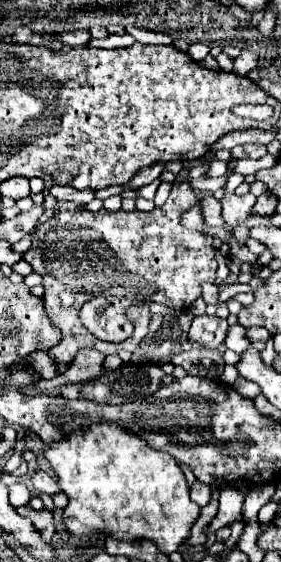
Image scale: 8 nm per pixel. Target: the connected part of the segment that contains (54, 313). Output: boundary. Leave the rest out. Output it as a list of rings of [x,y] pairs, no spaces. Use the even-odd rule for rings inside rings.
[[[174,184],[166,204],[162,208],[154,208],[150,212],[108,212],[106,208],[98,212],[90,212],[84,208],[78,208],[74,212],[58,212],[54,218],[50,218],[46,224],[42,224],[34,232],[34,242],[30,250],[24,254],[24,260],[32,264],[34,272],[38,272],[44,278],[44,304],[46,314],[50,320],[62,330],[62,342],[54,348],[50,348],[50,356],[54,358],[56,372],[62,374],[68,370],[68,364],[74,360],[76,352],[84,346],[92,346],[104,355],[118,352],[120,349],[128,348],[131,338],[125,342],[112,343],[99,340],[88,332],[78,318],[80,308],[84,302],[88,302],[94,296],[126,296],[132,300],[154,300],[156,304],[164,304],[170,308],[190,308],[196,298],[202,294],[202,284],[214,282],[216,276],[216,258],[212,242],[214,238],[200,232],[190,232],[180,224],[182,212],[186,212],[194,204],[194,190],[190,184]]]

